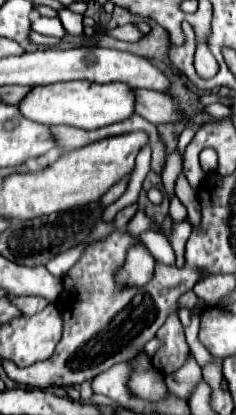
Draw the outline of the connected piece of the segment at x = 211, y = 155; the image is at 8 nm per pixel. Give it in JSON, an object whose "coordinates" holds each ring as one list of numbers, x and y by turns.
{"coordinates":[[204,148,200,152,200,166,204,172,216,172,218,168,218,154,214,148]]}

